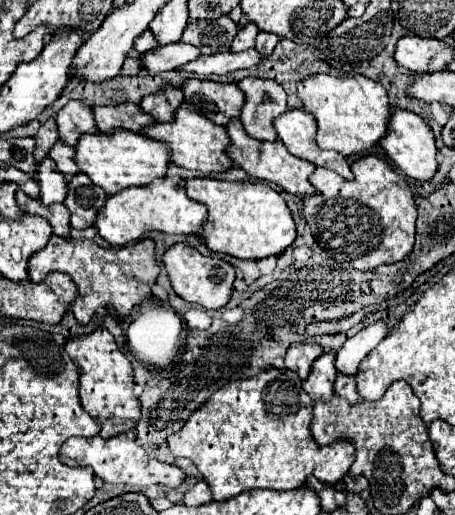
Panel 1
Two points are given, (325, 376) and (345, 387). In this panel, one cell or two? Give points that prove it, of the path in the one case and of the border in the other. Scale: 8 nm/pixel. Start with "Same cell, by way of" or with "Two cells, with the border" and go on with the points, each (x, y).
Two cells, with the border (335, 396), (333, 388), (338, 373)

